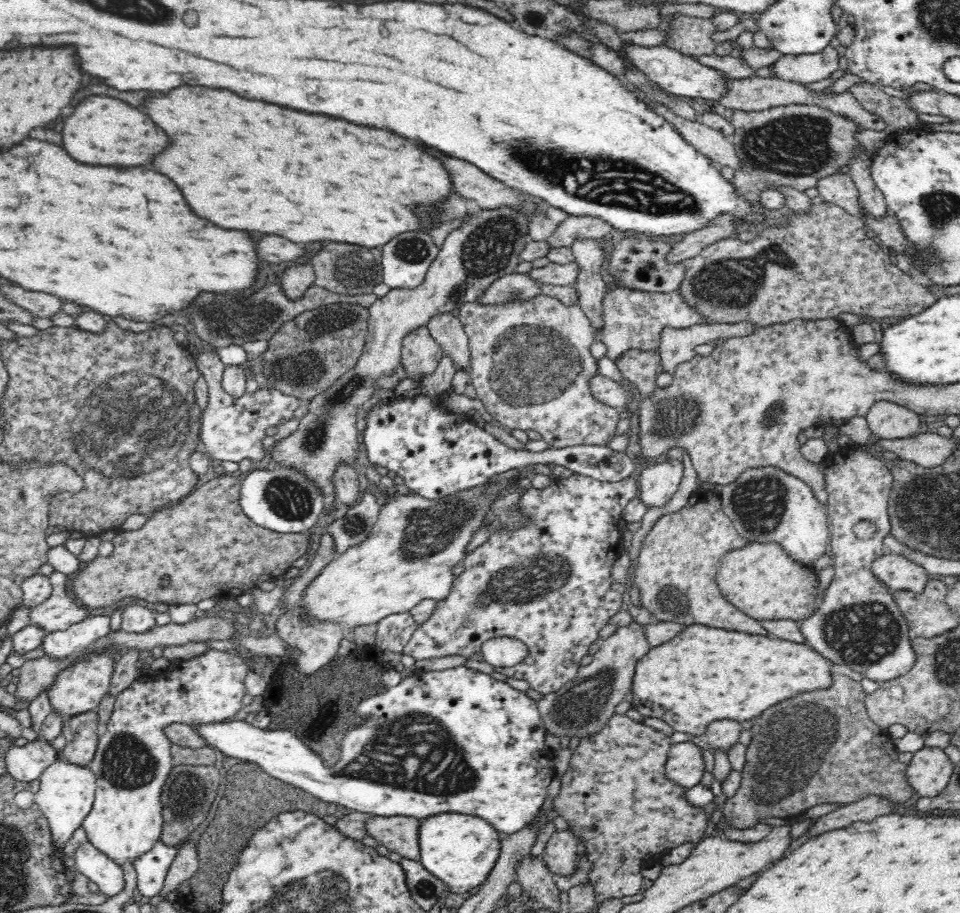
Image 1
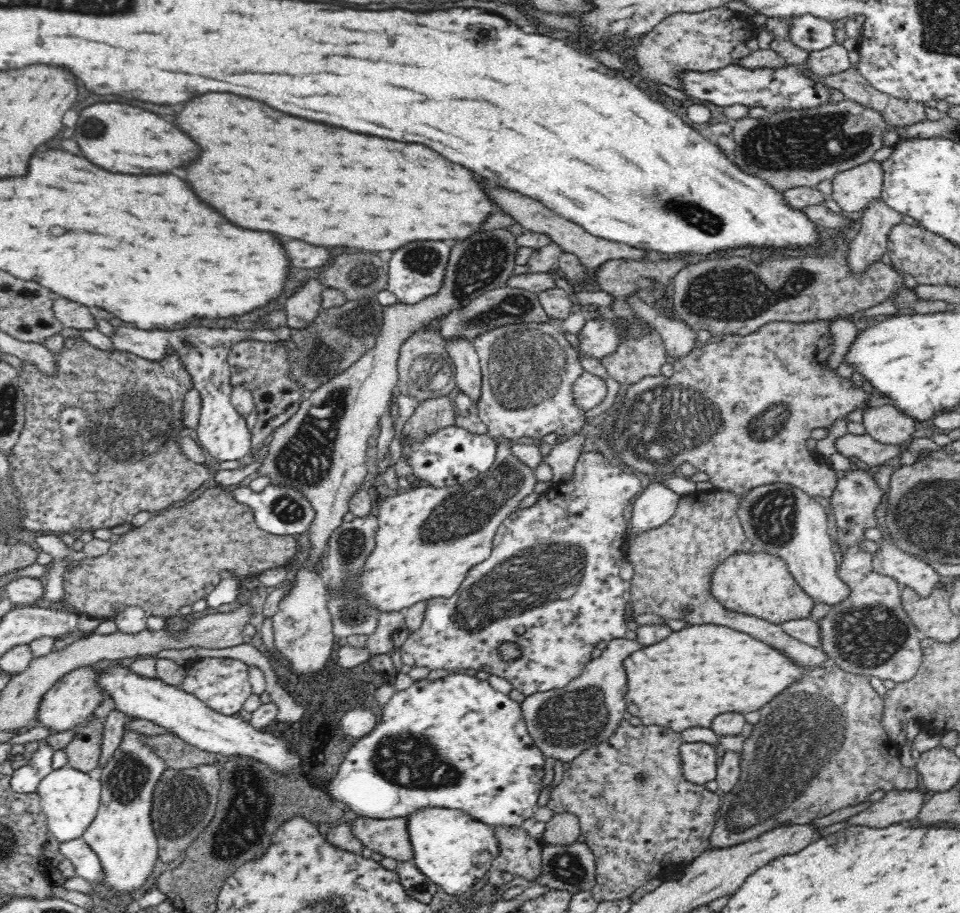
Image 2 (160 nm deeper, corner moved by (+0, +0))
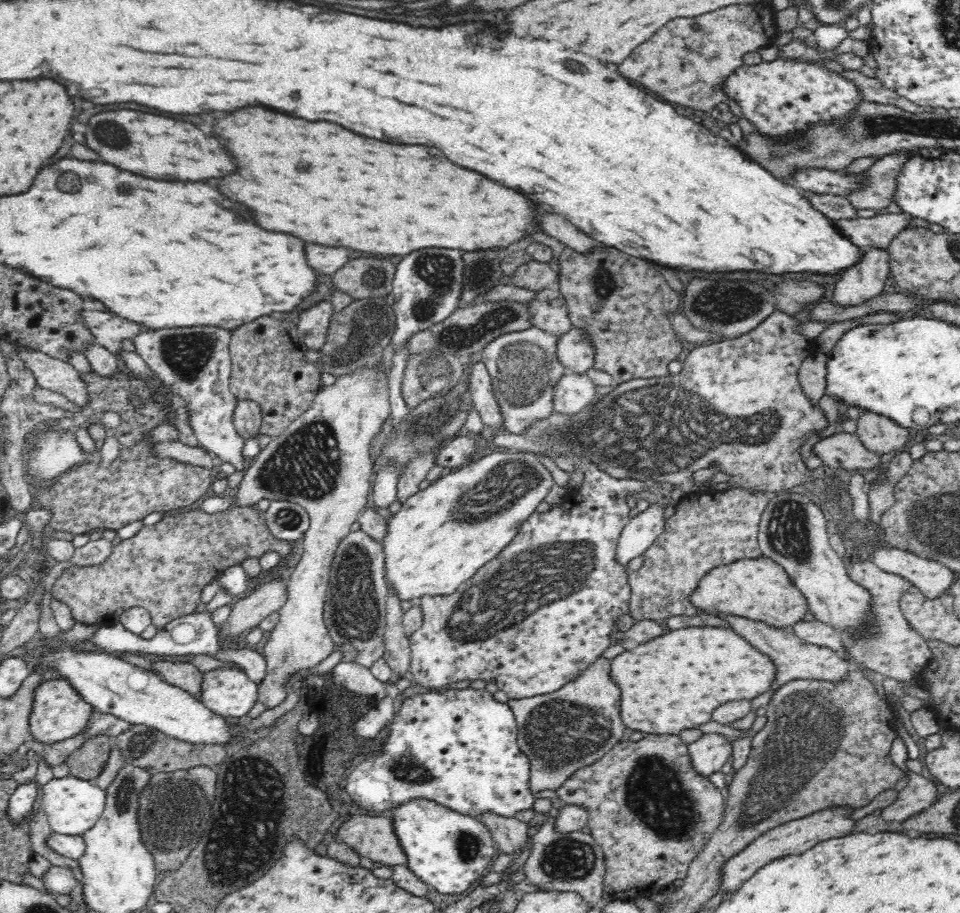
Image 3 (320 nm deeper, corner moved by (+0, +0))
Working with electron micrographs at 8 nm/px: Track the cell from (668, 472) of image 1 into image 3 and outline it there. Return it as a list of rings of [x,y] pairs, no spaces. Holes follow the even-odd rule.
[[[652,503],[646,510],[631,518],[622,529],[617,544],[616,562],[628,572],[630,561],[642,556],[664,532],[664,507]]]

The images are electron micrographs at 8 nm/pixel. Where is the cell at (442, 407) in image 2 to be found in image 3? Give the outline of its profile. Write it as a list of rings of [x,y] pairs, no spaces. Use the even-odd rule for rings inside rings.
[[[428,453],[420,455],[417,459],[407,464],[401,472],[397,486],[397,501],[404,504],[406,498],[420,492],[420,484],[426,480],[427,474],[435,464],[435,457]]]

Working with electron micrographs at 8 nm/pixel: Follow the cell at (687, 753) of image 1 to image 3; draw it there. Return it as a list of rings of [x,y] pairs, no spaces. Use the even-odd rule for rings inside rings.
[[[707,733],[702,734],[697,741],[687,744],[694,770],[702,776],[720,772],[732,756],[733,742],[723,734]]]

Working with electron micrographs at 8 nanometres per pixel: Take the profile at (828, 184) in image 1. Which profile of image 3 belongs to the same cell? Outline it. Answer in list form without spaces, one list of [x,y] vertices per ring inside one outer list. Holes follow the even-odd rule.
[[[895,151],[878,159],[874,165],[865,170],[869,185],[847,199],[857,209],[872,208],[876,212],[888,208],[895,201],[897,180],[905,164],[909,161],[912,151],[900,153]]]

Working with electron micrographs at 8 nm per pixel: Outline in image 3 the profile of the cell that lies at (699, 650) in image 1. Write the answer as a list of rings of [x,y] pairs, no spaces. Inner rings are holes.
[[[680,628],[654,638],[638,648],[623,651],[610,660],[610,679],[622,690],[620,714],[624,726],[648,734],[678,735],[684,728],[696,728],[710,720],[712,710],[728,700],[752,700],[766,692],[774,680],[770,658],[752,648],[744,638],[726,628]]]

